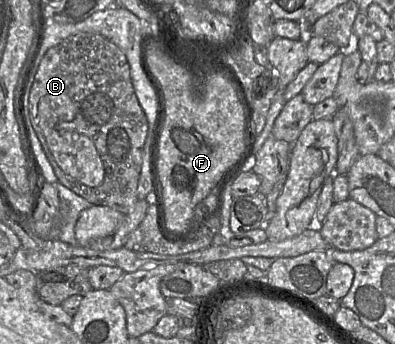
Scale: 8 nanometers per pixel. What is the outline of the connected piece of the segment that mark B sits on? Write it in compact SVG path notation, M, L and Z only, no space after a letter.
M81 32L67 37L56 46L48 49L39 63L30 89L29 111L32 117L32 124L38 132L41 145L54 169L58 181L62 185L93 205L107 206L125 215L132 211L139 200L137 187L142 167L144 146L148 136L148 121L135 94L131 81L130 66L126 56L117 45L100 34Z

